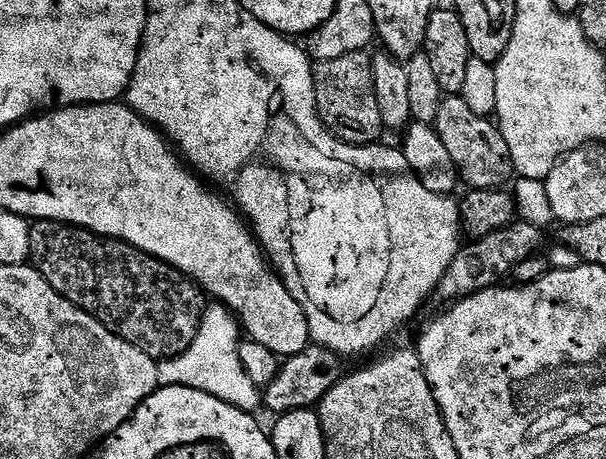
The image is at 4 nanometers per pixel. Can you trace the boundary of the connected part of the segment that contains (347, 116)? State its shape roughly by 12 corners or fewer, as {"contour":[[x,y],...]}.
{"contour":[[372,56],[313,70],[316,116],[338,141],[372,145],[385,129]]}

